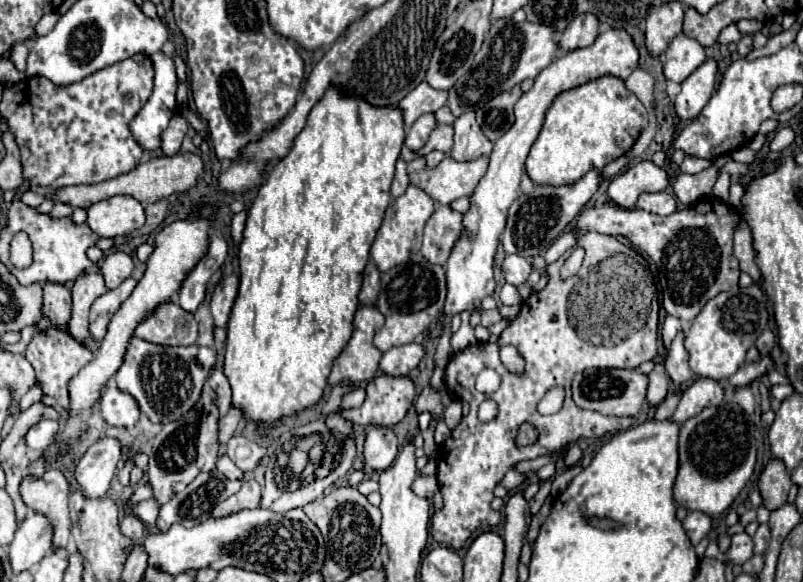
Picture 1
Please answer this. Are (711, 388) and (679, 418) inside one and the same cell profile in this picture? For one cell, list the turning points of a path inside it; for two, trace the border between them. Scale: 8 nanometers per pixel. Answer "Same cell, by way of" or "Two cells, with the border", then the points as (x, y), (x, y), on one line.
Same cell, by way of (682, 410)

